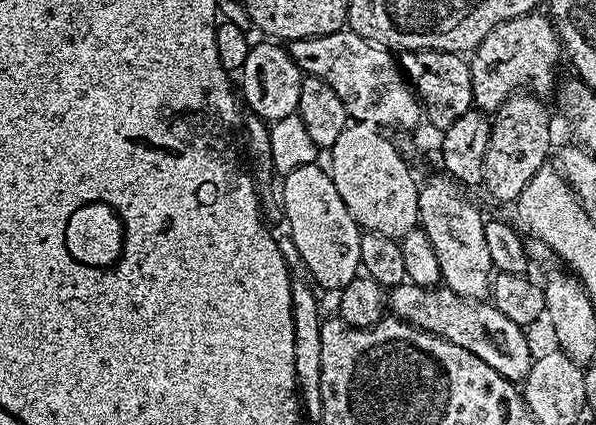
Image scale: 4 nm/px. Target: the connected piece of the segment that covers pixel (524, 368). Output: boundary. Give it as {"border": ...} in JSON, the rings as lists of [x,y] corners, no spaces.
{"border":[[[407,283],[389,290],[388,309],[398,320],[456,343],[456,347],[464,347],[464,351],[472,351],[472,355],[484,359],[488,367],[510,381],[521,383],[526,380],[532,364],[530,341],[522,334],[525,333],[523,326],[512,323],[512,319],[508,319],[508,315],[501,313],[493,303],[461,297],[445,287],[429,289]]]}

